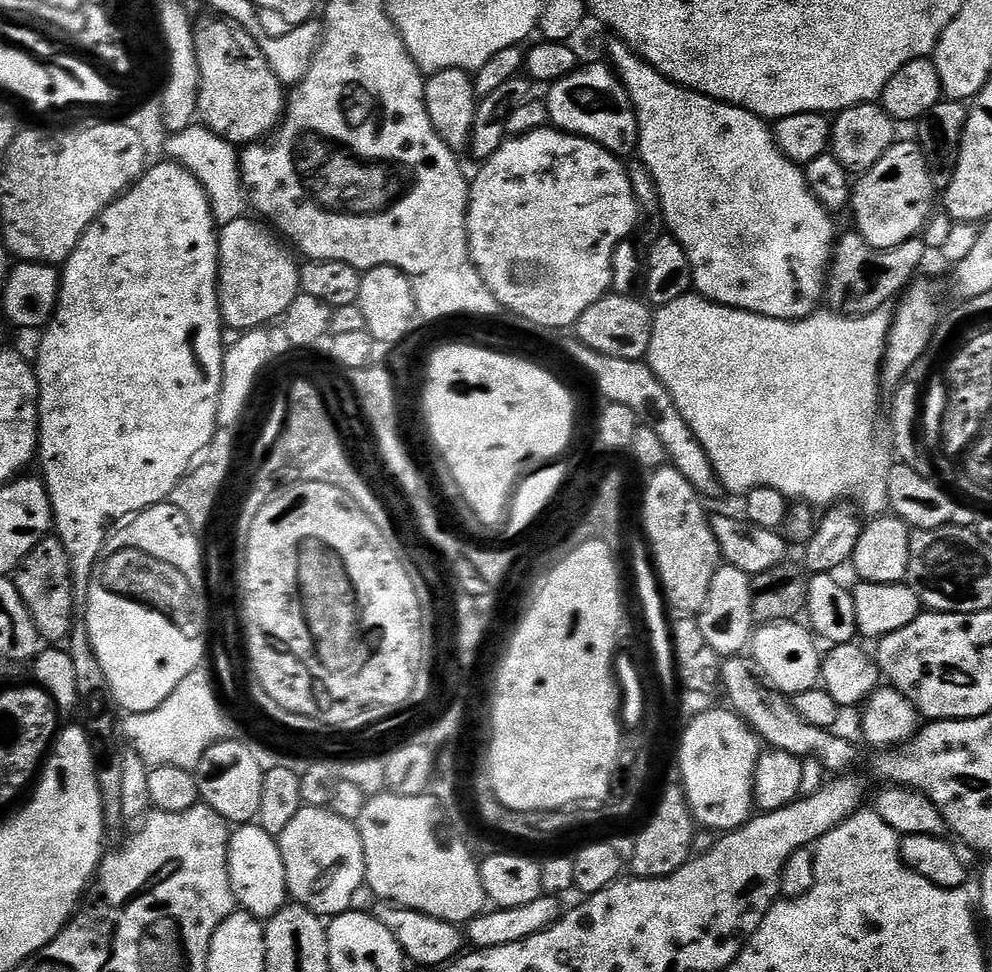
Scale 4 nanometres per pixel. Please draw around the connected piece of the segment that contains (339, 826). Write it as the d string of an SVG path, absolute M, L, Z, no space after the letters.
M301 806L298 814L294 814L286 830L282 830L278 837L282 866L286 866L288 894L295 903L306 906L316 916L321 918L340 916L353 907L352 899L355 898L356 891L360 887L363 889L366 884L366 854L362 850L360 829L353 821L338 818L338 814L334 814L331 807L308 807Z

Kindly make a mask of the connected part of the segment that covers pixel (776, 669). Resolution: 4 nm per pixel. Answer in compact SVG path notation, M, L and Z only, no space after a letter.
M803 623L766 624L755 629L750 656L759 675L771 687L795 698L799 692L815 688L821 683L822 652L816 649L816 644L818 645L817 637Z

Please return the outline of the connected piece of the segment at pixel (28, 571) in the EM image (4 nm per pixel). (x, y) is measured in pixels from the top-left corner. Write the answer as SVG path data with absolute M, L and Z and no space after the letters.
M45 538L41 544L34 546L34 550L30 550L30 554L16 569L14 579L18 594L22 594L22 603L30 610L41 641L52 646L67 641L74 615L72 567L59 538Z

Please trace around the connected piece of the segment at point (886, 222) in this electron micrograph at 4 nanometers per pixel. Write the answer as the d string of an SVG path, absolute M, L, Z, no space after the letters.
M893 143L882 159L855 181L852 189L850 213L856 219L855 231L875 248L893 248L919 237L934 212L932 179L920 145L900 143Z

